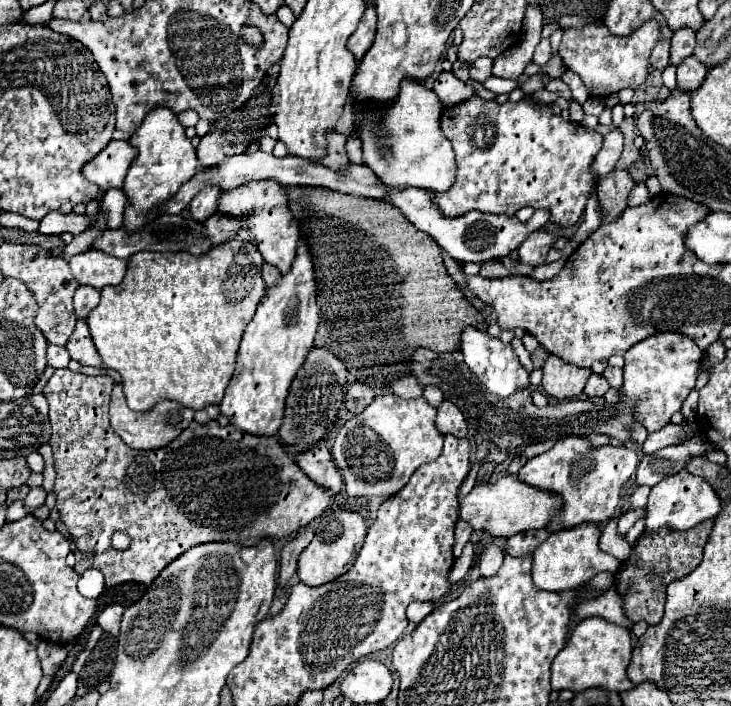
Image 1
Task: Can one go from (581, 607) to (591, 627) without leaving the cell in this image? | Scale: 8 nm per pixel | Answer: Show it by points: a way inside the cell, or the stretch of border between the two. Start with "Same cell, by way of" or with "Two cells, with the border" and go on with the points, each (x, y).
Two cells, with the border (582, 619), (588, 616), (602, 617), (605, 618), (605, 621), (618, 624), (618, 626), (625, 626), (630, 630)

